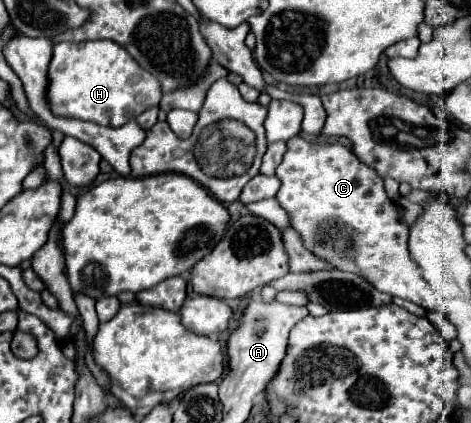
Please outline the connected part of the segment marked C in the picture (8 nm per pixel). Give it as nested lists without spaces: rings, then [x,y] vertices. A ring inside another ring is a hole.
[[[293,137],[287,141],[287,153],[277,167],[277,177],[281,179],[277,201],[287,211],[291,227],[301,235],[305,249],[333,269],[361,275],[383,293],[413,301],[423,309],[443,311],[439,297],[419,277],[419,269],[409,257],[409,227],[401,219],[397,202],[387,197],[377,171],[369,169],[353,151]]]

